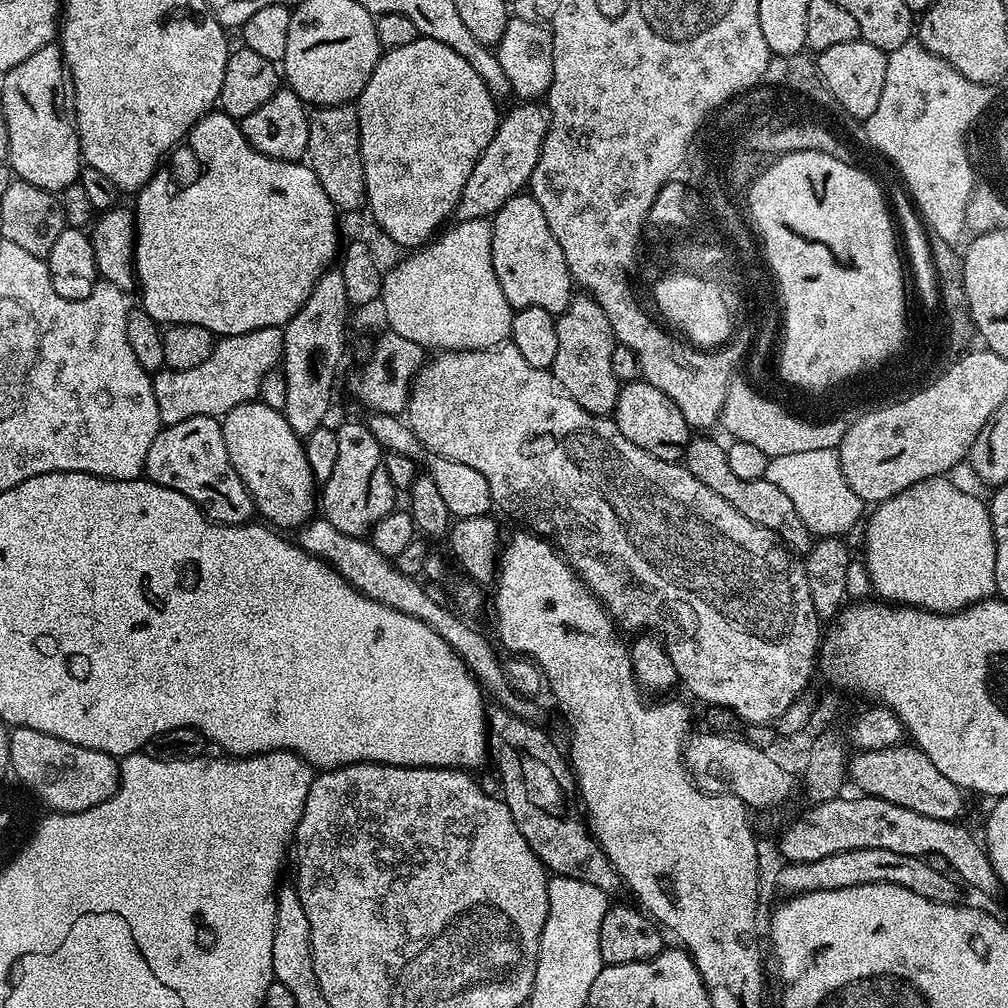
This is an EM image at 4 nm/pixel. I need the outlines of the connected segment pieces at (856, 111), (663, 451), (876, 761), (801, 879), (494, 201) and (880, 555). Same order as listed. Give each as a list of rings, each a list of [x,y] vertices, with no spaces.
[[[858,39],[842,42],[842,46],[830,46],[830,50],[815,57],[815,62],[833,101],[837,105],[840,103],[854,119],[867,121],[868,116],[874,114],[874,109],[878,107],[878,98],[882,98],[882,86],[886,86],[888,53]]]
[[[642,378],[621,387],[614,419],[618,430],[622,430],[622,434],[634,442],[634,446],[642,446],[642,450],[654,454],[654,458],[676,462],[688,449],[690,429],[686,418],[682,418],[682,410],[678,410],[678,406],[674,406],[674,402],[670,402],[662,390],[650,386]]]
[[[908,742],[869,752],[857,751],[850,760],[850,780],[860,787],[857,789],[863,795],[894,802],[894,806],[906,806],[906,810],[926,814],[926,818],[959,821],[964,812],[965,789],[950,782],[920,748]]]
[[[846,850],[842,854],[832,854],[830,858],[818,858],[818,862],[785,863],[783,867],[776,876],[776,884],[782,891],[788,892],[784,894],[842,890],[867,884],[893,884],[914,894],[922,894],[922,898],[930,898],[930,902],[954,905],[961,903],[961,885],[947,871],[934,870],[934,866],[925,857],[897,854],[894,850]]]
[[[520,102],[517,108],[499,117],[494,138],[482,150],[474,170],[456,203],[454,213],[457,221],[483,220],[496,215],[496,211],[512,196],[521,195],[528,188],[528,179],[538,166],[538,154],[542,154],[542,142],[548,129],[548,109],[540,102]]]
[[[947,475],[935,476],[929,480],[918,482],[890,499],[875,505],[867,517],[868,529],[864,532],[864,555],[862,561],[868,568],[869,580],[872,582],[872,592],[884,602],[895,602],[900,606],[910,608],[925,608],[927,612],[961,612],[963,608],[969,608],[971,604],[977,604],[980,600],[989,599],[996,592],[996,539],[992,529],[992,516],[988,512],[988,504],[980,501],[978,497],[963,492],[954,481],[948,480]]]

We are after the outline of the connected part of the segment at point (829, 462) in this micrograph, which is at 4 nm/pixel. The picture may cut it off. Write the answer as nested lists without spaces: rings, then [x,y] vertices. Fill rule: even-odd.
[[[835,448],[799,451],[769,459],[764,479],[774,482],[778,490],[786,490],[790,502],[794,502],[794,510],[798,510],[809,532],[817,537],[843,537],[843,532],[850,531],[859,522],[860,515],[861,520],[865,515],[866,505],[846,482],[840,454]]]

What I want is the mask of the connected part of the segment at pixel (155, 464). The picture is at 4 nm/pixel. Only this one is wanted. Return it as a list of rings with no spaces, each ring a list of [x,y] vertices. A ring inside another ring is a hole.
[[[195,416],[177,424],[161,427],[150,442],[150,454],[146,454],[144,470],[147,479],[178,490],[190,502],[203,510],[204,515],[217,524],[247,524],[253,519],[252,496],[246,490],[238,470],[226,454],[226,442],[220,429],[221,421],[214,416]]]

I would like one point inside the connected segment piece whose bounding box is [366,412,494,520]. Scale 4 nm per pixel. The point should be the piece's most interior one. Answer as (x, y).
(467, 495)

